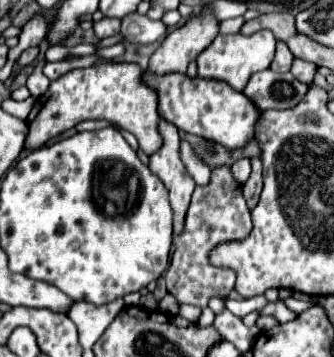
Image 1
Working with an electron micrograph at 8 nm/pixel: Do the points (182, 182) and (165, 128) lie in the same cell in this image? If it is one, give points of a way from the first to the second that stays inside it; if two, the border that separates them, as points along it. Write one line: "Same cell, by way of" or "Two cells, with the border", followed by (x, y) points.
Same cell, by way of (172, 156)

